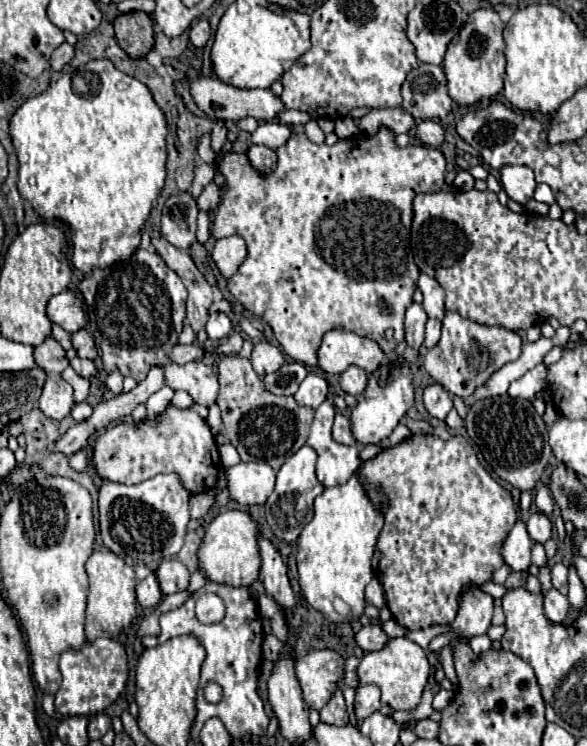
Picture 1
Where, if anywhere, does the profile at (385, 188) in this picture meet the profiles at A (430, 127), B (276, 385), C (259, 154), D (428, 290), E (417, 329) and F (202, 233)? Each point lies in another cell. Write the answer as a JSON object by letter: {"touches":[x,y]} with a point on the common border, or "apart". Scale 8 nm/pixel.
{"A":{"touches":[431,146]},"B":{"touches":[303,364]},"C":{"touches":[256,170]},"D":{"touches":[417,279]},"E":{"touches":[403,321]},"F":{"touches":[211,229]}}

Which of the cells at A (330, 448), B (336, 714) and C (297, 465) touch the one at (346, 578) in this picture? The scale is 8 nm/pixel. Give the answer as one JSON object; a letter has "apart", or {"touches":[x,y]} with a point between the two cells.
{"A":{"touches":[340,484]},"B":"apart","C":{"touches":[312,514]}}

